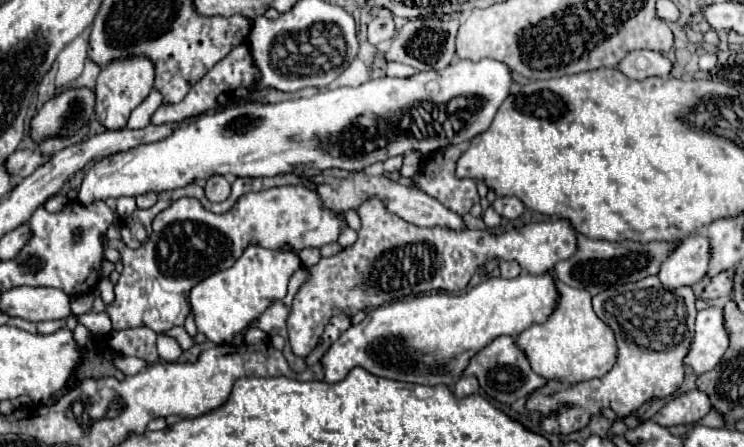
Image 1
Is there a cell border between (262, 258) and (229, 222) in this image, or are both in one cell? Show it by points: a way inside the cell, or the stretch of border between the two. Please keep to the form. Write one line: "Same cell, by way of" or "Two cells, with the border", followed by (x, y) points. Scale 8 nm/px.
Two cells, with the border (206, 278), (211, 276), (211, 274), (215, 274), (215, 272), (231, 268), (241, 257), (241, 254), (253, 244), (268, 248), (269, 250), (281, 249)

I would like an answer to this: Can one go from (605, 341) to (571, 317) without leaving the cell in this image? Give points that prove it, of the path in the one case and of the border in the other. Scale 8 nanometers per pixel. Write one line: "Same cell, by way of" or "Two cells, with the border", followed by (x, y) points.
Same cell, by way of (583, 336)

